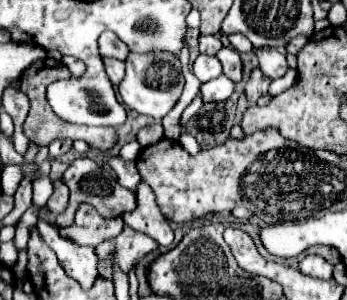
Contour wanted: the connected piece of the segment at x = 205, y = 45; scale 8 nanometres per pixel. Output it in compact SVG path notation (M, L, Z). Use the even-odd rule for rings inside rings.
M200 36L200 52L214 56L222 48L222 42L216 36Z

